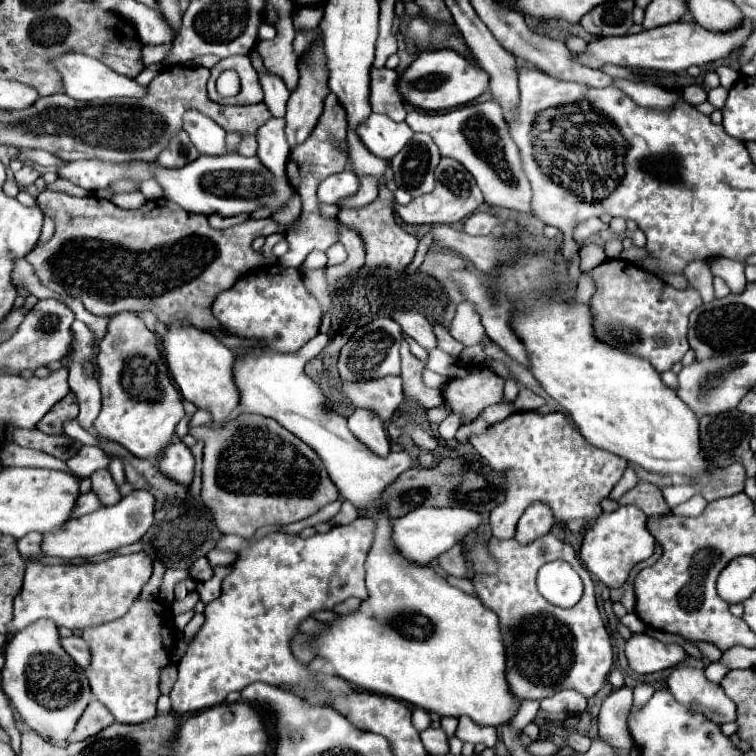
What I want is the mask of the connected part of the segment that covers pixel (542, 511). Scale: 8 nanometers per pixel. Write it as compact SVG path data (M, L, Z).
M536 501L522 513L514 539L522 545L528 545L528 541L534 541L536 537L542 537L544 533L550 533L550 527L554 525L554 521L556 519L550 507L542 501Z

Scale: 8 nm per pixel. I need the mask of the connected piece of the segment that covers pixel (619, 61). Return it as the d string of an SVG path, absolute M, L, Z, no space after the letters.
M678 21L678 23L642 31L636 35L598 37L596 41L590 41L582 53L576 53L576 61L592 69L602 69L606 63L610 63L618 67L644 69L644 71L656 71L656 73L676 73L676 71L688 69L690 65L706 65L722 57L728 57L732 51L736 51L742 45L742 41L746 41L750 31L752 31L750 21L744 21L744 25L740 29L734 29L732 33L712 33L712 31L700 29L700 25Z

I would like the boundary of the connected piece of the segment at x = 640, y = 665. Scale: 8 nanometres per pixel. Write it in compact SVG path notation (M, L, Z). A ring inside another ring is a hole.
M636 633L632 635L632 639L626 641L626 657L628 657L628 665L632 671L646 675L646 673L656 673L656 671L676 667L688 655L676 643L670 645L646 633Z

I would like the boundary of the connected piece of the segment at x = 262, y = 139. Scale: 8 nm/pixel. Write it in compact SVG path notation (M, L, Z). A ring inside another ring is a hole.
M272 117L256 132L258 159L276 175L286 175L286 161L290 147L286 145L285 119Z

